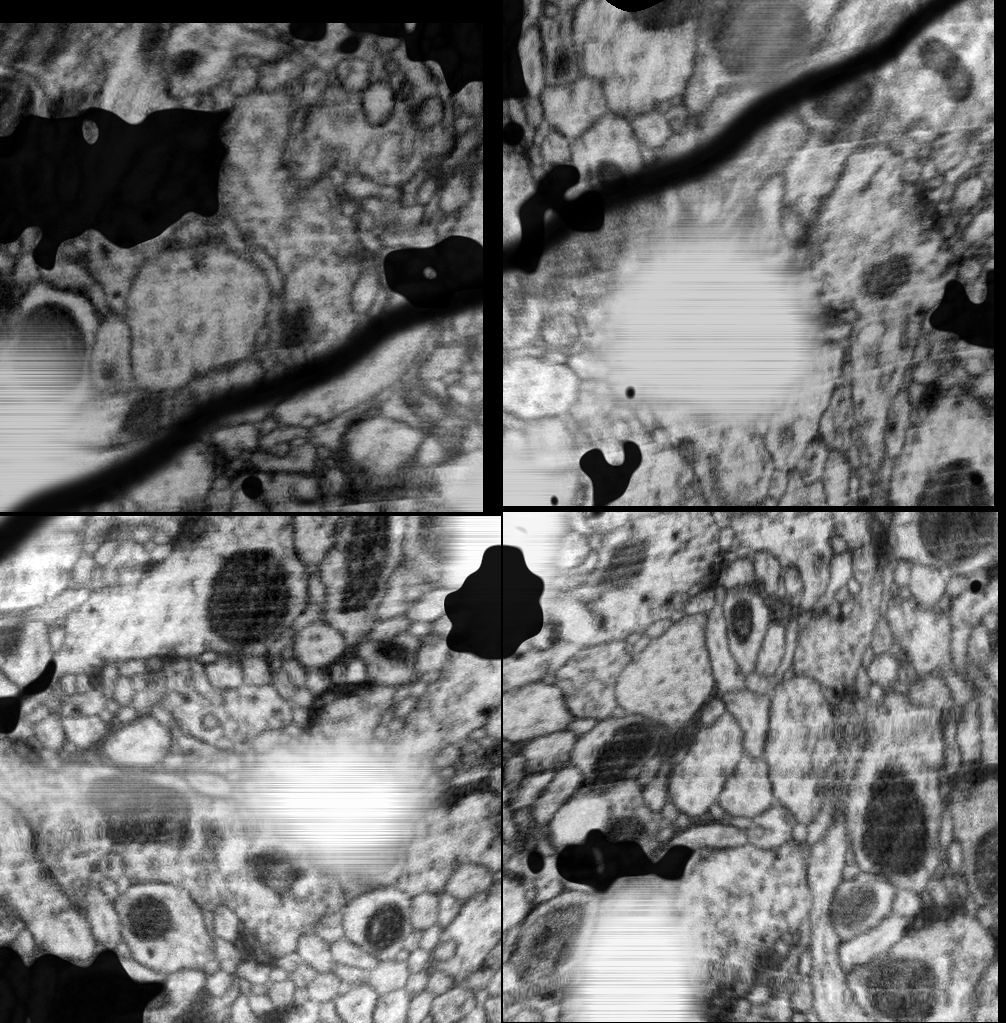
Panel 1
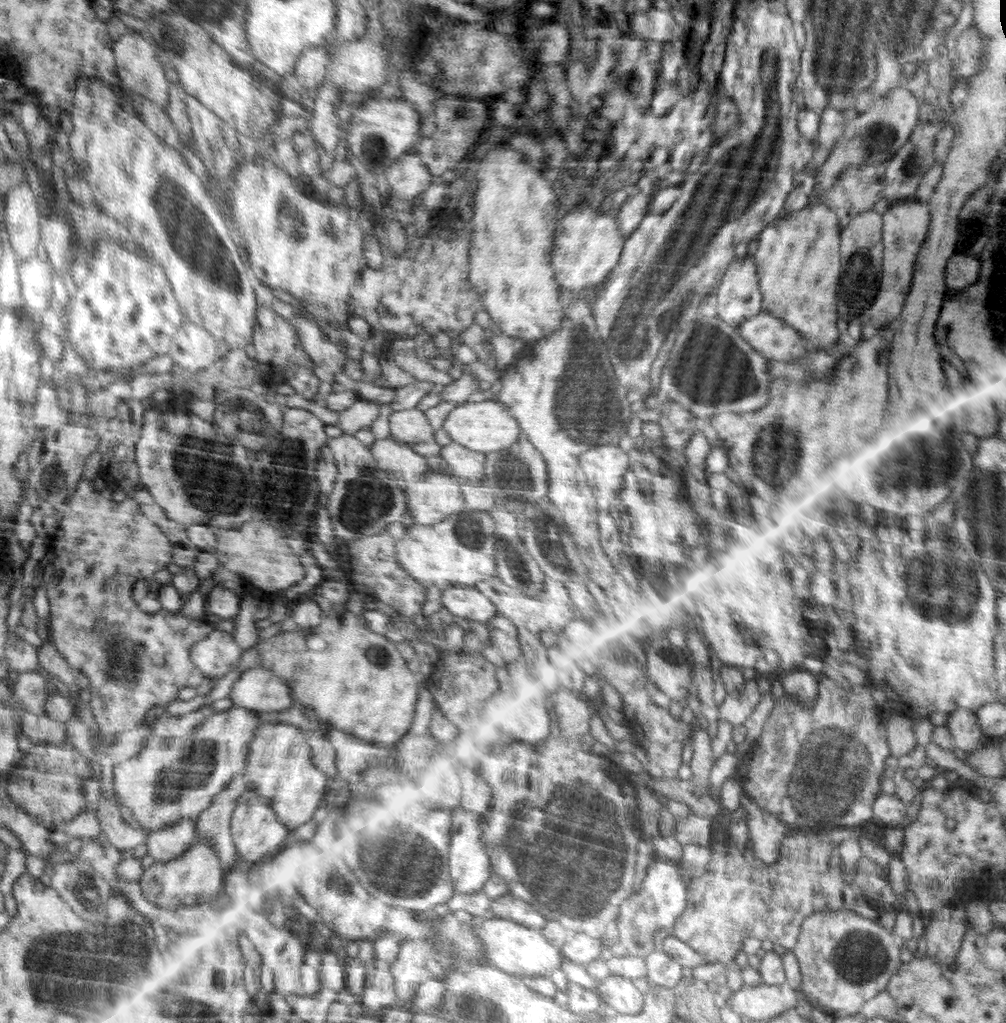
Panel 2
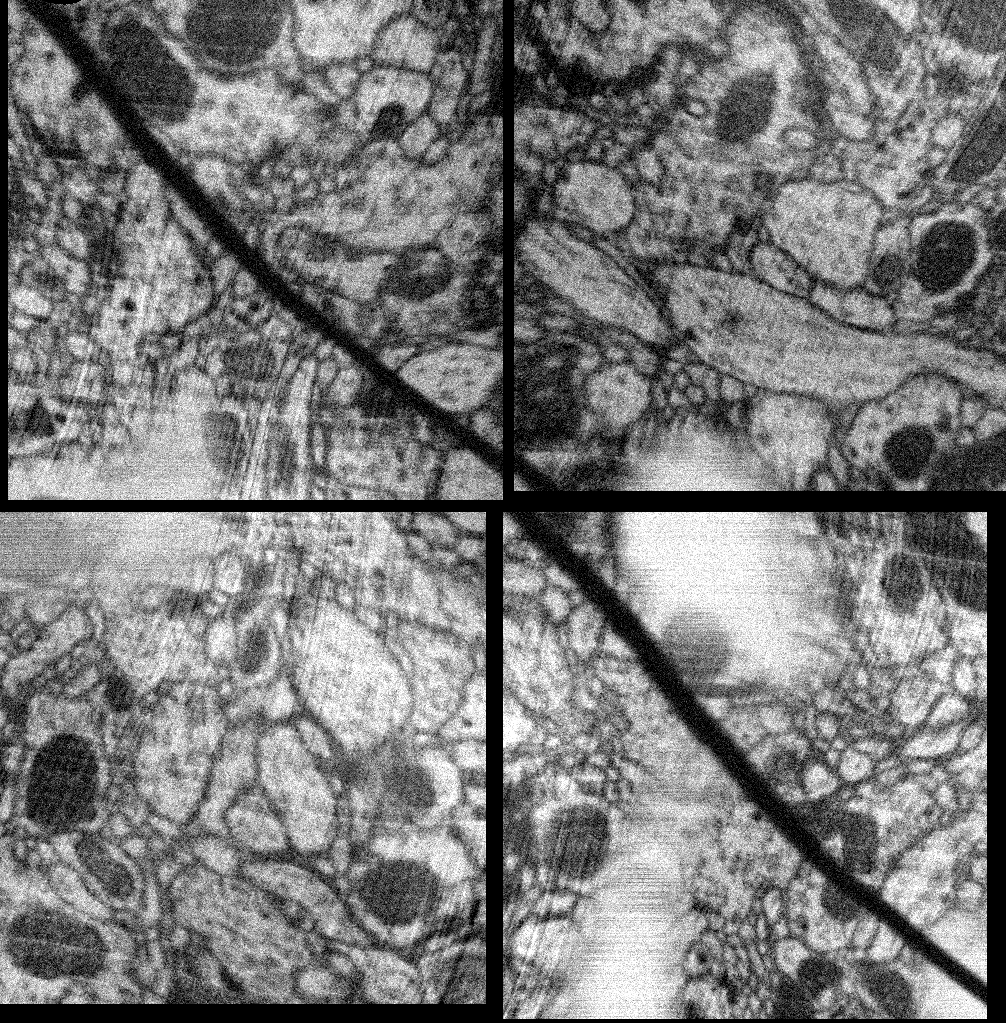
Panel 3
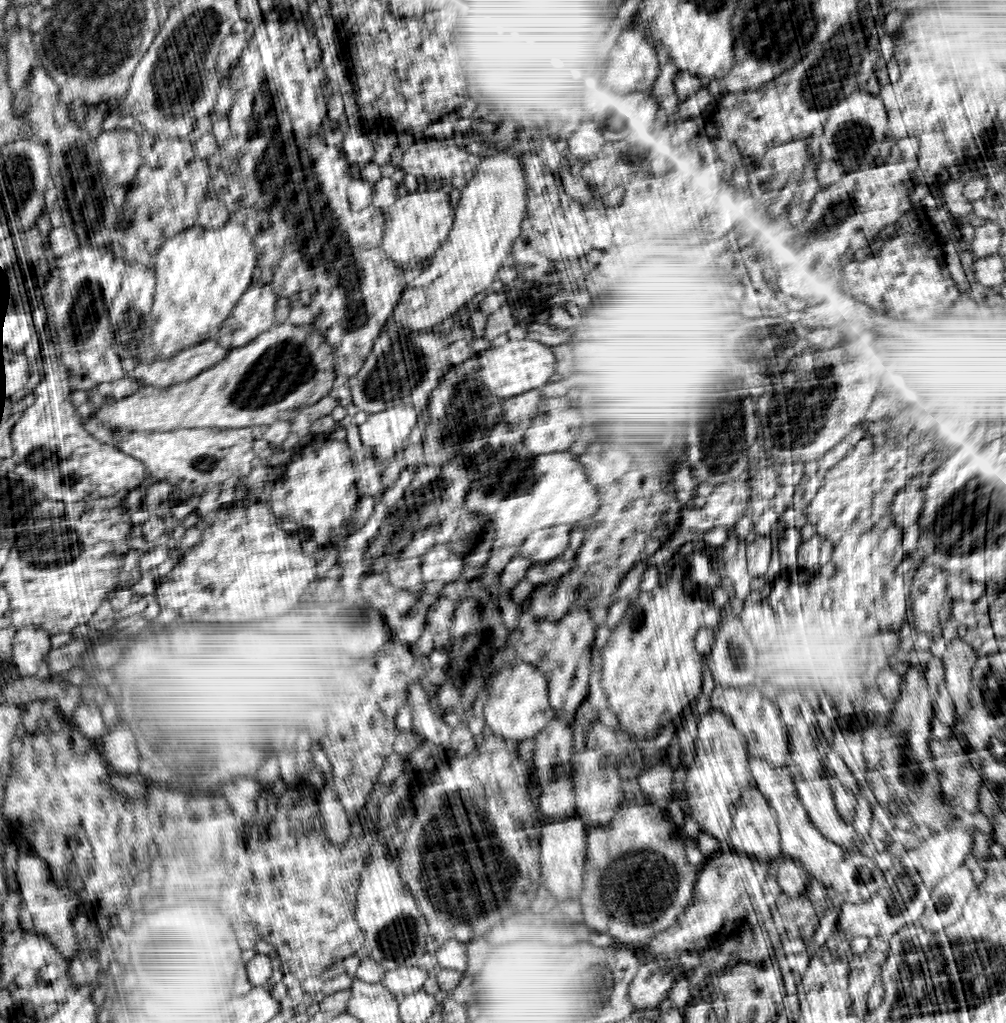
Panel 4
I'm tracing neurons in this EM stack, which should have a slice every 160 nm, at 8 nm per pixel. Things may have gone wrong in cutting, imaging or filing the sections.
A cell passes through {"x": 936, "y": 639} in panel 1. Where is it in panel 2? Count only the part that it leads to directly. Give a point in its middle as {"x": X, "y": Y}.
{"x": 106, "y": 546}

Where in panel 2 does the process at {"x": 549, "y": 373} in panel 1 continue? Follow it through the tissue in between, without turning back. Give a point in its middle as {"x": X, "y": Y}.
{"x": 488, "y": 427}

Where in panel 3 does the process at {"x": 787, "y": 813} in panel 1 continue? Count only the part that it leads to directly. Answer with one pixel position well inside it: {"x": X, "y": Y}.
{"x": 215, "y": 853}

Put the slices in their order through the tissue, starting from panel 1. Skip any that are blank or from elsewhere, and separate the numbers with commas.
1, 3, 4, 2

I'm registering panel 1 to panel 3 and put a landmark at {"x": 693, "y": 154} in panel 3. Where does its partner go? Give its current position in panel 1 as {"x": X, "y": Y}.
{"x": 326, "y": 260}

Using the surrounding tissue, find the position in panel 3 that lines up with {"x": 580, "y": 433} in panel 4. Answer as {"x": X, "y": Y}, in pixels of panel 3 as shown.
{"x": 414, "y": 433}

